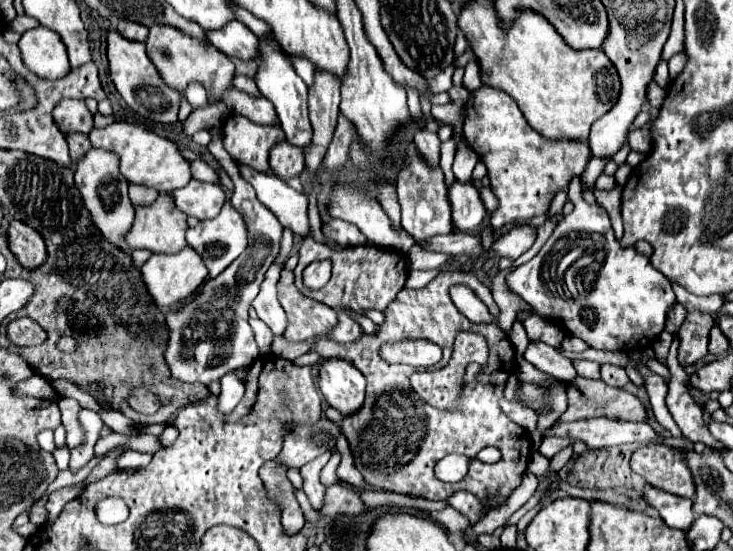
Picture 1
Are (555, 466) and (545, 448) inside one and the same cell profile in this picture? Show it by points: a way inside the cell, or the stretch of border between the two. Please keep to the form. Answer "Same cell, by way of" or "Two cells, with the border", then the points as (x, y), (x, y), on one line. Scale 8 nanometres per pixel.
Two cells, with the border (550, 461), (561, 450), (563, 450), (569, 445), (574, 445)

